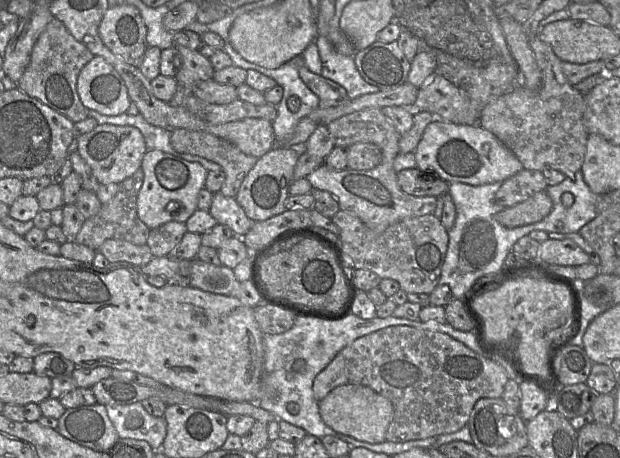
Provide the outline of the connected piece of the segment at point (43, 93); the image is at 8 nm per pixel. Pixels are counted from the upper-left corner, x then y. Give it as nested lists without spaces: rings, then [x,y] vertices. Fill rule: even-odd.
[[[54,18],[39,36],[30,55],[29,64],[17,83],[18,89],[73,123],[81,122],[90,116],[89,109],[80,100],[77,80],[81,70],[93,57],[89,49],[77,41],[64,24]]]

